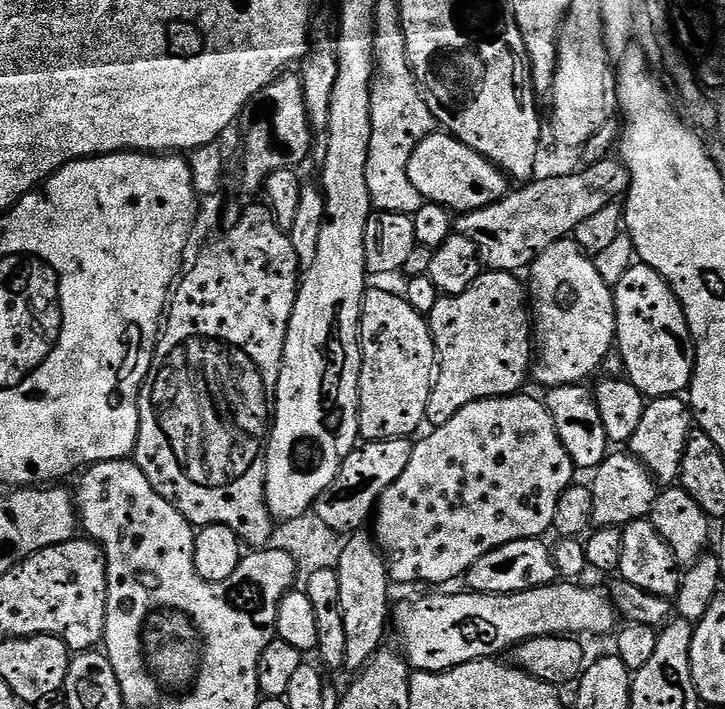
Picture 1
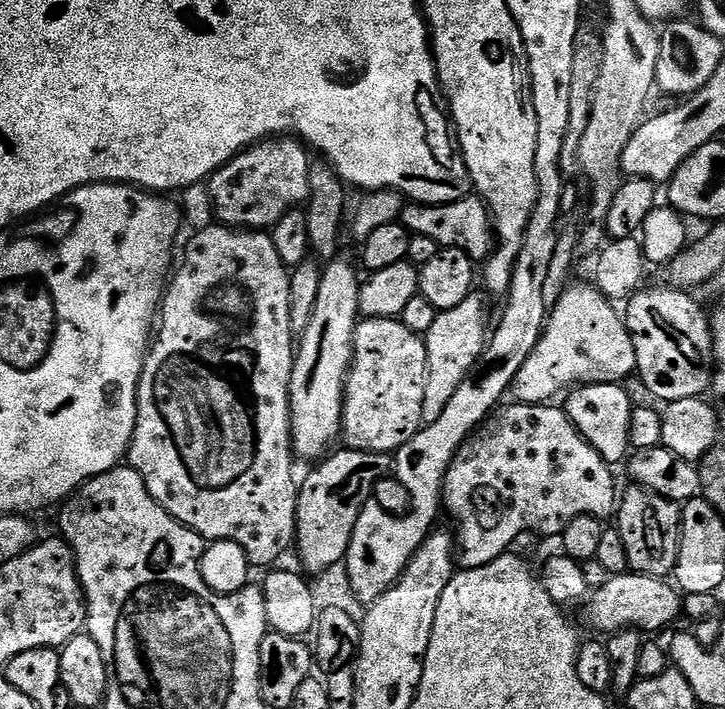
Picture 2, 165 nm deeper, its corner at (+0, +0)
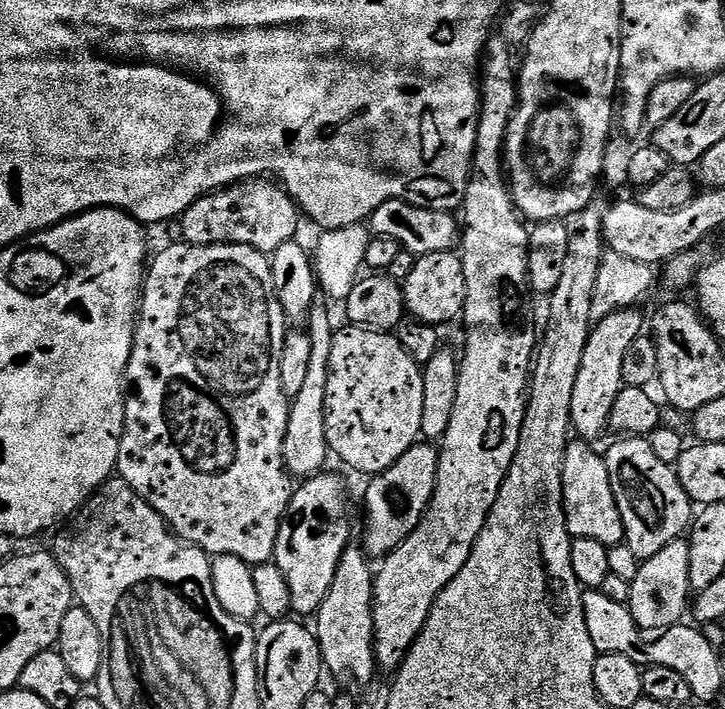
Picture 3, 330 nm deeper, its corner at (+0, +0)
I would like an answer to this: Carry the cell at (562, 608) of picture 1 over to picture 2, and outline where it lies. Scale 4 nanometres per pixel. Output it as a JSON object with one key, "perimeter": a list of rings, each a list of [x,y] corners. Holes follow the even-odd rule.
{"perimeter":[[[629,571],[622,576],[613,576],[606,586],[595,589],[582,611],[588,624],[596,632],[615,634],[629,629],[641,633],[656,632],[667,624],[672,624],[682,616],[682,596],[667,579],[658,576],[642,576],[639,572]]]}

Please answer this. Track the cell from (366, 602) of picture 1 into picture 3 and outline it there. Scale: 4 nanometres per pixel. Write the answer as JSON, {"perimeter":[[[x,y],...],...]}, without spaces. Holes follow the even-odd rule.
{"perimeter":[[[417,442],[412,445],[410,450],[406,450],[406,454],[402,454],[402,458],[398,458],[398,462],[394,466],[390,466],[385,472],[373,475],[369,479],[372,481],[369,482],[368,493],[364,496],[364,508],[368,511],[368,521],[364,524],[364,541],[362,541],[362,547],[369,557],[386,557],[399,544],[406,542],[406,538],[410,538],[410,534],[416,529],[420,519],[424,517],[430,498],[434,494],[439,461],[439,451],[431,443]]]}

